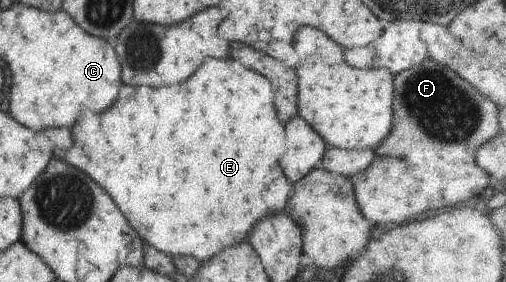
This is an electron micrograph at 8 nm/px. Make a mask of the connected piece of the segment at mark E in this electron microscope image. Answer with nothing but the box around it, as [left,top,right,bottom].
[44,59,293,262]

